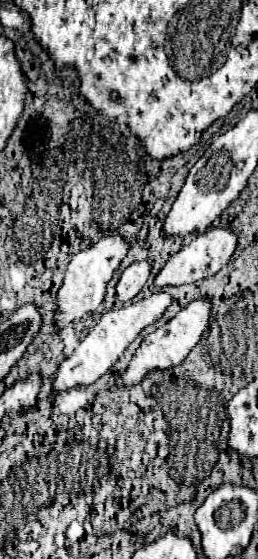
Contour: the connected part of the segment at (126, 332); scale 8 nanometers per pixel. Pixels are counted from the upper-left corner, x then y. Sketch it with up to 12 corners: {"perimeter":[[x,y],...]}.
{"perimeter":[[156,291],[106,311],[52,389],[94,383],[170,307]]}

